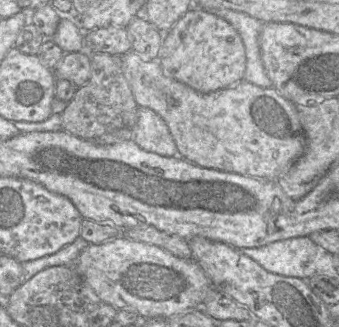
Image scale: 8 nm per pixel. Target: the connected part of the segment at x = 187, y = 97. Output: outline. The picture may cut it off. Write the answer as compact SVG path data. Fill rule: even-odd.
M133 50L121 55L123 73L139 107L155 111L166 122L179 155L200 167L243 176L276 180L303 155L306 138L296 105L273 87L261 88L245 80L211 93L201 93L167 76L157 59L145 60Z

